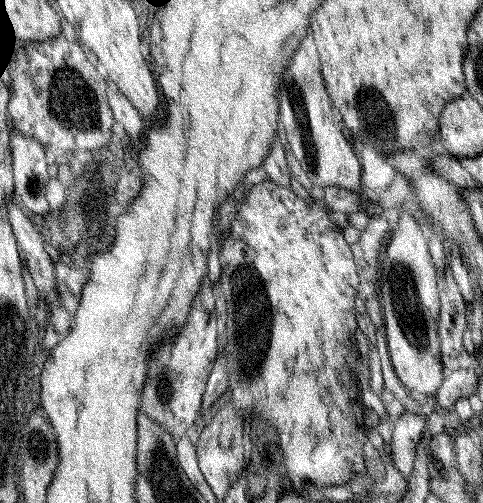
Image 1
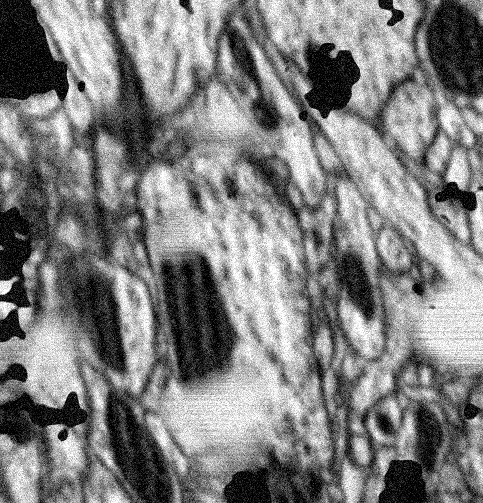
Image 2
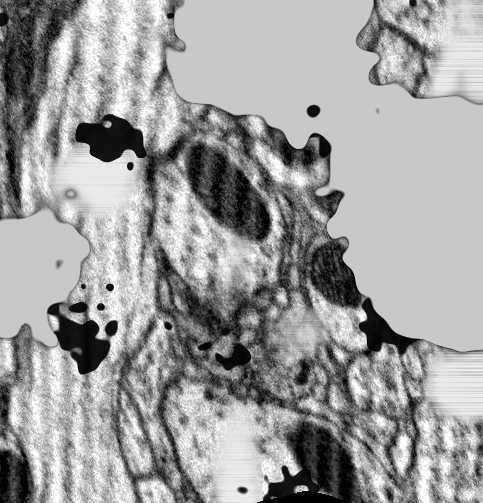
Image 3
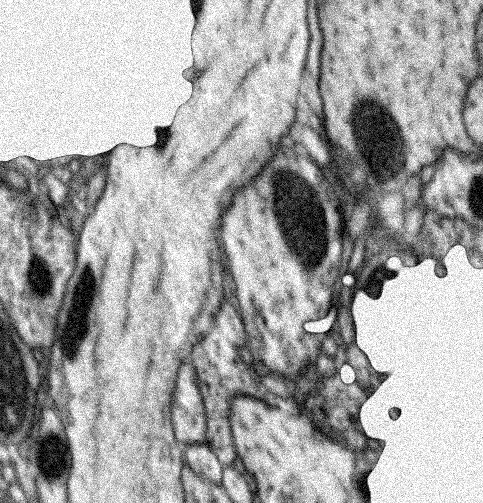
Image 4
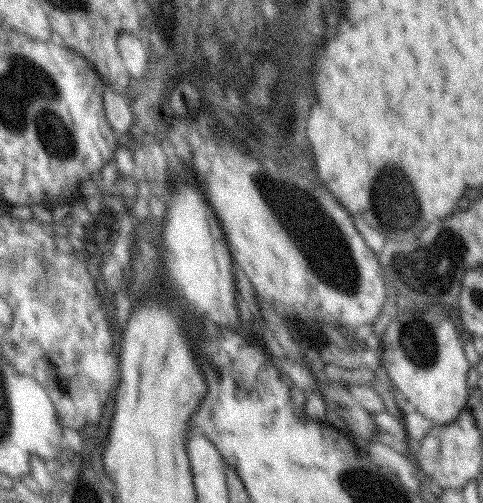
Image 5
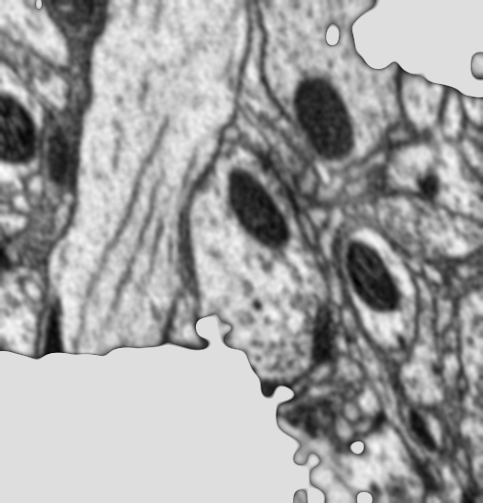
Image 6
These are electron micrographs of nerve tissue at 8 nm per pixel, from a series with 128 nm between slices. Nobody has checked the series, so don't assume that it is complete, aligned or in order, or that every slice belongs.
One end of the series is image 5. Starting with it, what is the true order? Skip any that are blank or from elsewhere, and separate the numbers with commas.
5, 3, 4, 6, 1, 2

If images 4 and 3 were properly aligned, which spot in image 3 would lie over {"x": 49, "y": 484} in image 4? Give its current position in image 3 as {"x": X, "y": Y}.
{"x": 1, "y": 501}

